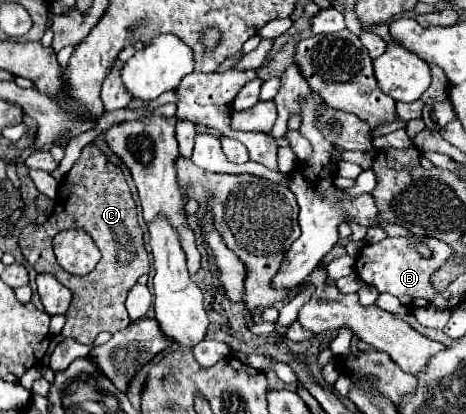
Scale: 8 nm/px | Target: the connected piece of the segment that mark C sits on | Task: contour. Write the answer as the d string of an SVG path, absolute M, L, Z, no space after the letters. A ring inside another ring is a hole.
M87 145L83 147L81 157L75 161L73 169L61 181L59 195L50 216L43 225L27 225L19 235L19 247L37 273L51 273L59 283L71 289L73 303L69 305L67 323L61 333L65 339L73 337L91 347L101 331L115 333L131 323L125 309L127 293L137 283L137 279L151 269L143 243L143 231L137 221L135 199L121 169L115 167L95 145ZM65 229L87 231L101 249L101 261L91 273L69 275L57 263L51 241L55 233Z

